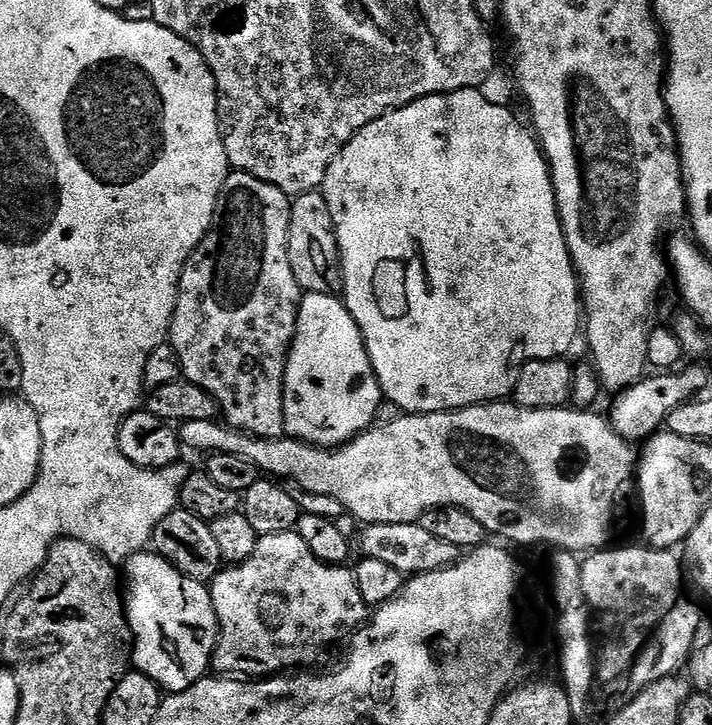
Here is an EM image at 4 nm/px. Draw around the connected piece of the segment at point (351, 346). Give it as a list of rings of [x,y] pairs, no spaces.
[[[304,292],[300,298],[300,309],[296,319],[296,333],[292,339],[292,346],[288,350],[288,361],[284,367],[284,431],[293,440],[301,440],[303,444],[315,444],[318,448],[339,448],[341,444],[347,444],[355,436],[367,432],[373,427],[375,412],[382,399],[380,384],[373,374],[372,364],[369,362],[368,352],[365,350],[364,339],[354,322],[343,299],[336,294],[318,294],[317,292]]]

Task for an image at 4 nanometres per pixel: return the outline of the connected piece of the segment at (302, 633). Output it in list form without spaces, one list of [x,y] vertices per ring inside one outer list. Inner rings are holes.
[[[295,530],[259,537],[254,554],[246,562],[221,570],[211,580],[210,591],[218,629],[211,671],[236,678],[267,678],[312,666],[324,648],[361,627],[370,614],[370,606],[356,585],[353,569],[314,558]]]

